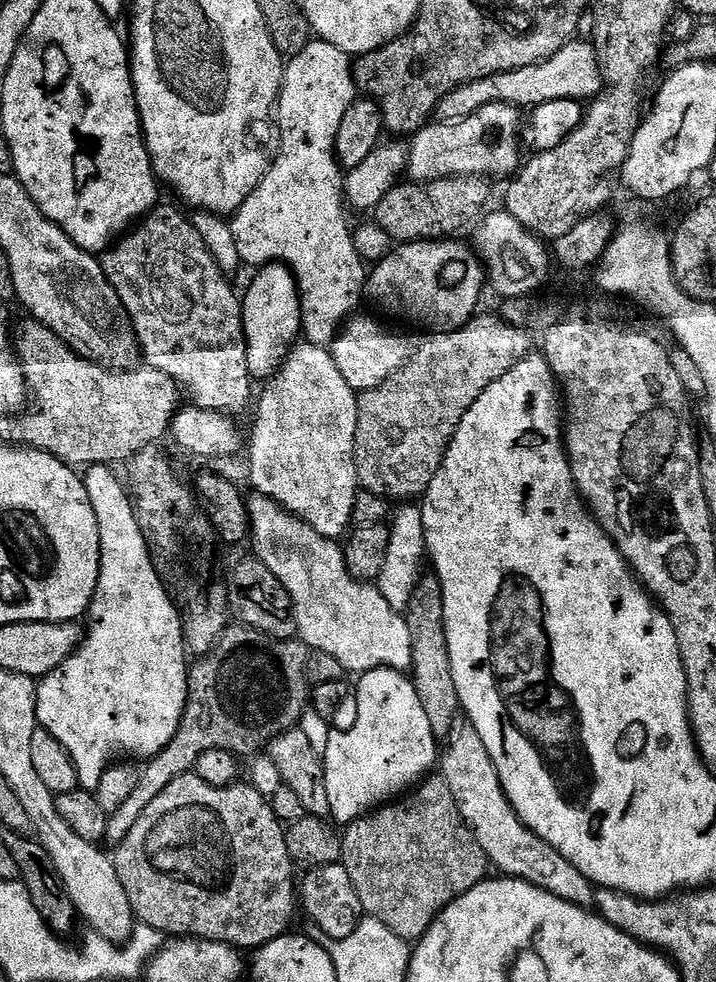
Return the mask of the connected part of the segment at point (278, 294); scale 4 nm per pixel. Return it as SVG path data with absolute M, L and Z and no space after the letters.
M286 263L268 264L253 276L256 277L253 278L248 293L243 293L240 310L240 316L244 320L244 337L248 342L248 364L254 370L279 370L302 336L300 286Z

